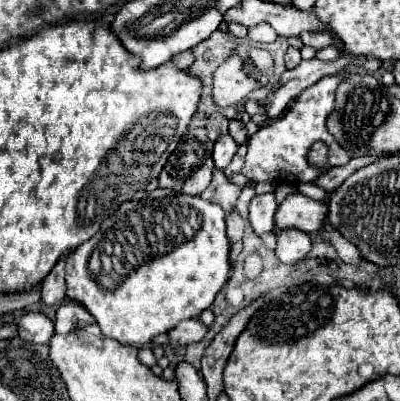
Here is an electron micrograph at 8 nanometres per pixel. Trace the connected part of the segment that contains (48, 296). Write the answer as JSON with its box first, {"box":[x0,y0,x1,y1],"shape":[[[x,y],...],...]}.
{"box":[42,259,66,305],"shape":[[[60,259],[60,263],[56,265],[54,271],[50,271],[50,275],[42,281],[42,303],[44,305],[58,305],[64,301],[66,297],[66,279],[64,279],[64,259]]]}

